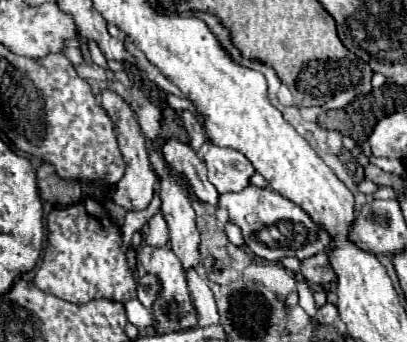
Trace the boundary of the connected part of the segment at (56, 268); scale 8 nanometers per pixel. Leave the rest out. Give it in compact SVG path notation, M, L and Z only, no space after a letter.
M86 198L66 208L52 208L46 222L48 246L34 274L34 284L40 290L76 304L86 304L96 298L118 302L136 298L136 280L122 252L120 226L108 216L98 200Z

